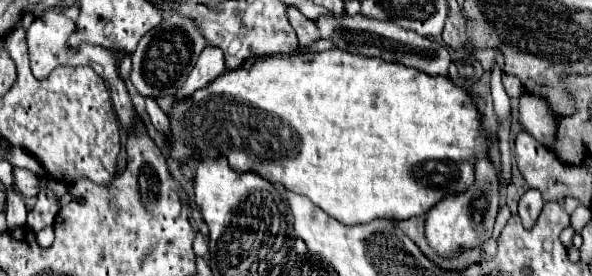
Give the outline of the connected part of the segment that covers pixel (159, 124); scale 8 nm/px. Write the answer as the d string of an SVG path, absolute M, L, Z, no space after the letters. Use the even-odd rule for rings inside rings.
M145 98L147 102L147 112L149 112L149 118L151 118L151 124L155 126L155 130L159 130L161 134L171 134L171 124L169 124L169 118L167 114L163 114L163 110L157 106L157 102L153 98Z

